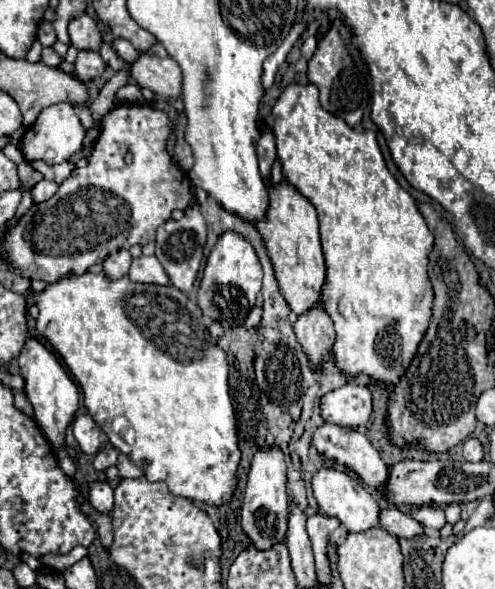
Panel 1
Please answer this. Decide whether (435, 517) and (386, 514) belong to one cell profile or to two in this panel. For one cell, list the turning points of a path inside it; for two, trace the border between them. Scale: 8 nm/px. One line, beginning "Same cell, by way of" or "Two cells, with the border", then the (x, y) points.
Two cells, with the border (410, 511), (410, 514), (413, 516), (413, 519), (416, 519), (417, 521), (419, 521), (419, 523), (422, 523), (427, 528), (428, 531)

